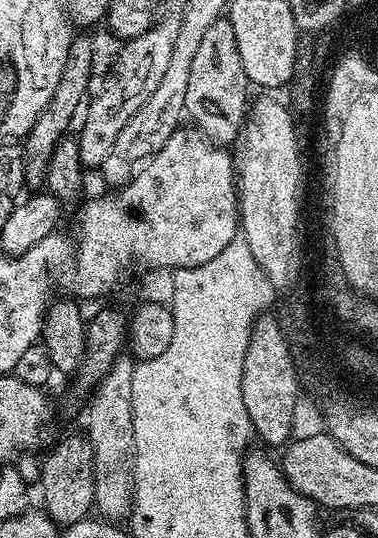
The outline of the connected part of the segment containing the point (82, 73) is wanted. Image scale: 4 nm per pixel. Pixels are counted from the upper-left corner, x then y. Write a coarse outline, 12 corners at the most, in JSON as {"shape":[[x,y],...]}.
{"shape":[[75,36],[61,78],[22,141],[24,185],[45,184],[50,155],[85,100],[94,49]]}

